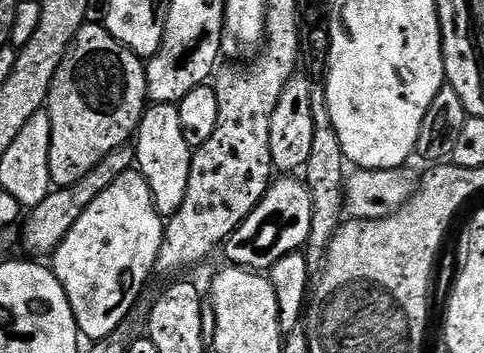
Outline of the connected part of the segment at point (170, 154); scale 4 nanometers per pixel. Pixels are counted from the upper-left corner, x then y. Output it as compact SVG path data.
M149 103L140 119L134 137L135 163L138 171L150 186L152 200L161 217L171 218L183 206L190 182L193 149L188 147L182 134L180 109L175 103Z

